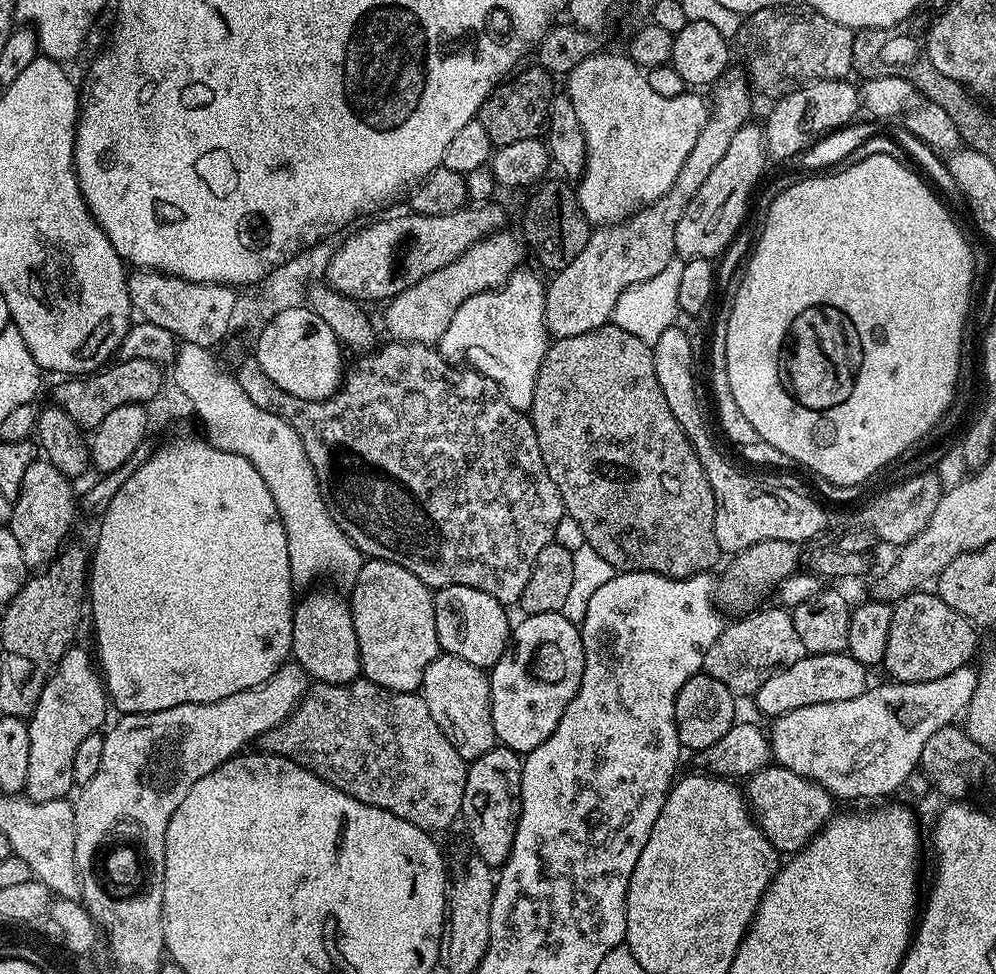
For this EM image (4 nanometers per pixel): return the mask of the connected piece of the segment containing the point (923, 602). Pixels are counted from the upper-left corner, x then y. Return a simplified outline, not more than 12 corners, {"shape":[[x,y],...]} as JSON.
{"shape":[[935,591],[892,610],[882,668],[934,682],[973,663],[977,625]]}

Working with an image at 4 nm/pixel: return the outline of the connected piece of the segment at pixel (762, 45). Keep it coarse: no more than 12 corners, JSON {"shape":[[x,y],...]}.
{"shape":[[797,2],[747,13],[734,44],[779,98],[853,71],[853,29]]}

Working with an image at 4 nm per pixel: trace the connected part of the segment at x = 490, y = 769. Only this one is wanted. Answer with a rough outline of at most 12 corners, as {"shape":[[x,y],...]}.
{"shape":[[521,753],[468,765],[460,816],[494,870],[514,846]]}

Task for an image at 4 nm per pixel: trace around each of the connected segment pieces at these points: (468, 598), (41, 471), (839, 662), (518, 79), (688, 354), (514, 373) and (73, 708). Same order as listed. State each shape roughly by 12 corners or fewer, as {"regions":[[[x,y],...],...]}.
{"regions":[[[457,584],[434,596],[441,649],[491,670],[508,644],[505,605]],[[45,459],[26,470],[10,527],[29,569],[65,547],[78,500]],[[847,651],[805,654],[760,684],[775,718],[867,692],[869,669]],[[539,66],[497,84],[478,119],[493,145],[537,138],[552,73]],[[680,326],[652,345],[654,374],[714,490],[721,553],[812,540],[819,499],[763,484],[716,449]],[[517,270],[454,310],[449,362],[532,407],[548,353],[545,281]],[[66,650],[27,721],[34,802],[74,788],[74,754],[105,727],[93,657]]]}

